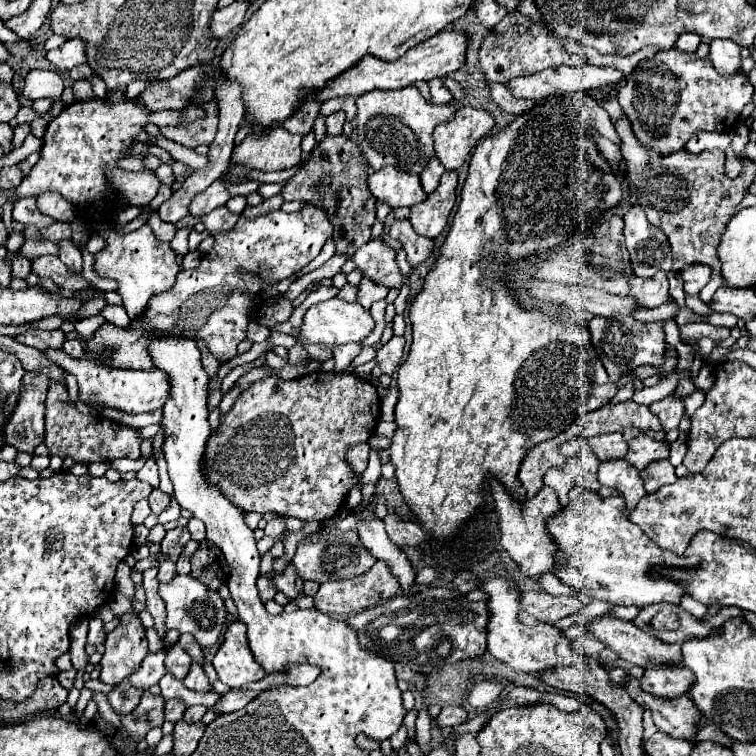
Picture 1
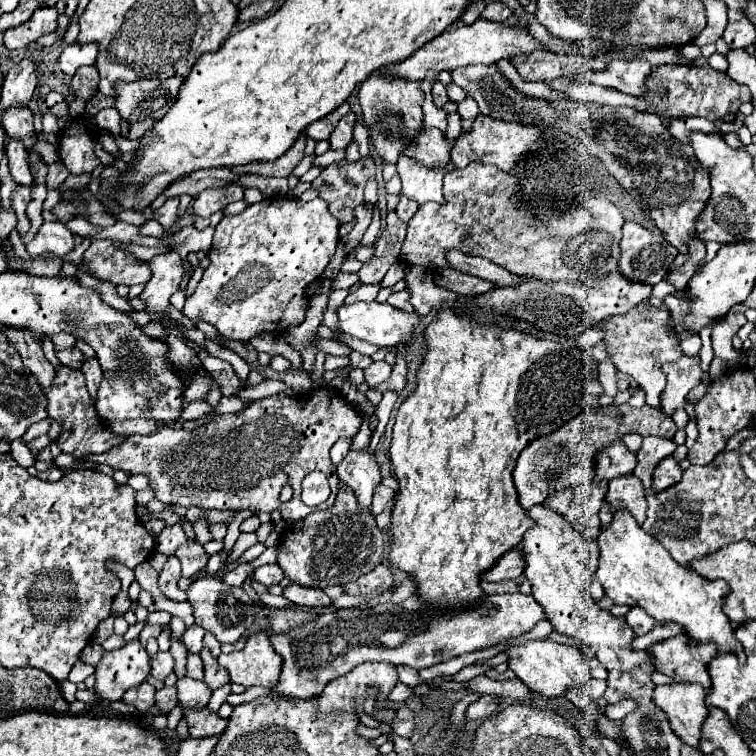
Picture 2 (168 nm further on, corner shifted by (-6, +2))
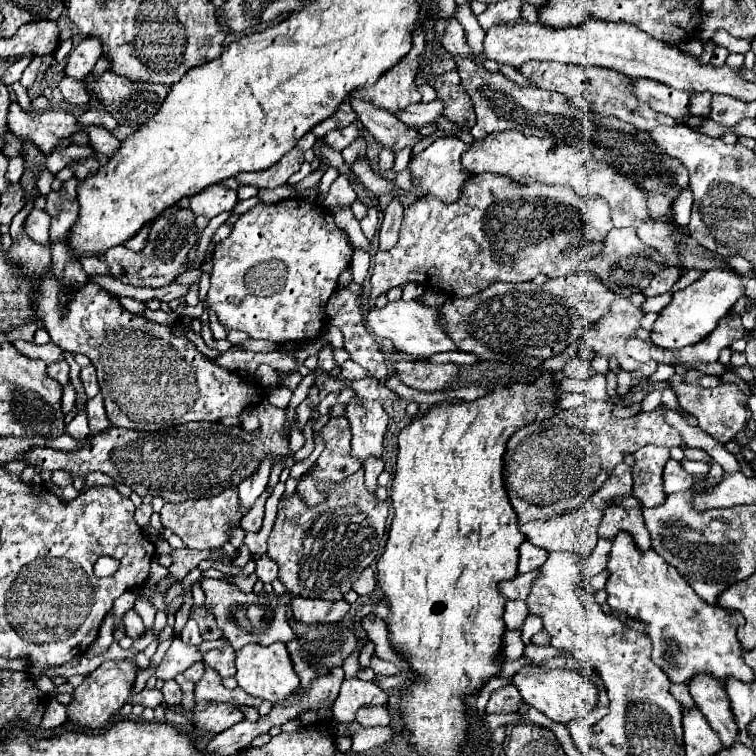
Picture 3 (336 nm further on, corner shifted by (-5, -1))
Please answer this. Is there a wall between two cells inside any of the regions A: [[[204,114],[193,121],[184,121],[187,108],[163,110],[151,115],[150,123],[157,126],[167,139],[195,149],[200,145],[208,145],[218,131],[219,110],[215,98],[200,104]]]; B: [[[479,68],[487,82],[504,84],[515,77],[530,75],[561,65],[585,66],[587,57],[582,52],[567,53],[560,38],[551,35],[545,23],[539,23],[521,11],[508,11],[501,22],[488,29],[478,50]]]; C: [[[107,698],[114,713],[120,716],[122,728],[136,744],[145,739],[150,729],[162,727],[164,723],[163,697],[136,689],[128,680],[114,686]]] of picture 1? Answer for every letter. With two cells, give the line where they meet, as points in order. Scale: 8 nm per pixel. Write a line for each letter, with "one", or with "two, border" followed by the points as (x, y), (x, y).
A: one
B: one
C: two, border (143, 690), (136, 707), (128, 714), (120, 717)

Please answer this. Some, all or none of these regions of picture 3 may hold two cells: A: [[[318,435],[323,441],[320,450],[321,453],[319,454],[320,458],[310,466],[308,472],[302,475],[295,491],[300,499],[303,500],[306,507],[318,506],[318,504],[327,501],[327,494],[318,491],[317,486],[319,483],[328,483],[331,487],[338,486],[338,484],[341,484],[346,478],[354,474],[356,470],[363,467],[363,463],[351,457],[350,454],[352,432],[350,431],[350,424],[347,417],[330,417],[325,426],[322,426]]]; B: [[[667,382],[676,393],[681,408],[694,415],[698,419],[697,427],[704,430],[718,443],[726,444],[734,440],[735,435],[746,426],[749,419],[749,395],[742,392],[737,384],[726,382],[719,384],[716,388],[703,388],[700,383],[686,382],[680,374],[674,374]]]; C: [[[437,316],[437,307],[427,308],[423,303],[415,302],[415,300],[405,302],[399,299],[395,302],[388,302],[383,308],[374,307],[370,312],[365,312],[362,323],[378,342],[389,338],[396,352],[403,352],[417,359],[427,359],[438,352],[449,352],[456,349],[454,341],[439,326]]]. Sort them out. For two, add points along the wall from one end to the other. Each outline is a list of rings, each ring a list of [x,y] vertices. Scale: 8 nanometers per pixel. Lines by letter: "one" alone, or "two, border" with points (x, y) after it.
A: one
B: one
C: one

